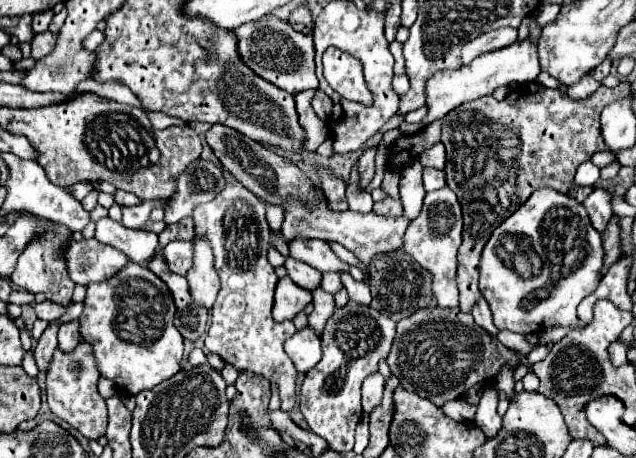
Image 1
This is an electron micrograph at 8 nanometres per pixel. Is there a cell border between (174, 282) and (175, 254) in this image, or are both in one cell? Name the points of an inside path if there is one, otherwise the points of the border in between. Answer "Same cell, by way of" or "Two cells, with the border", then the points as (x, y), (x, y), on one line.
Two cells, with the border (161, 250), (165, 258), (165, 263), (169, 266), (169, 271), (175, 272), (177, 275), (185, 276)

